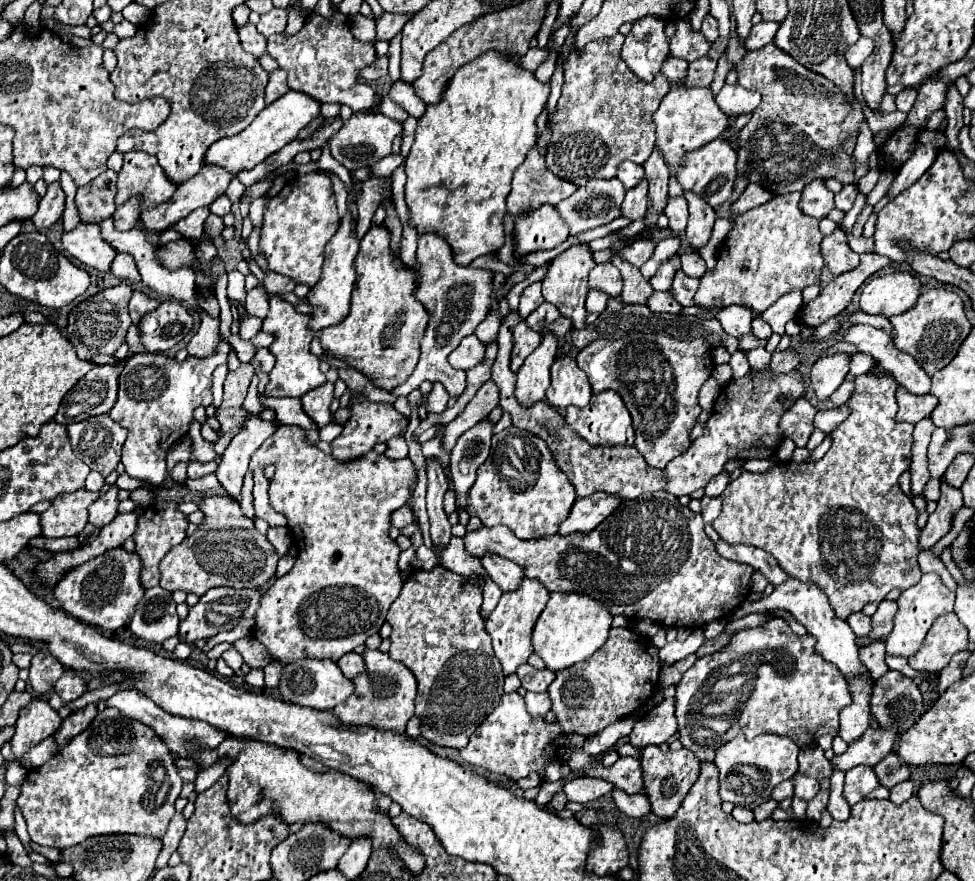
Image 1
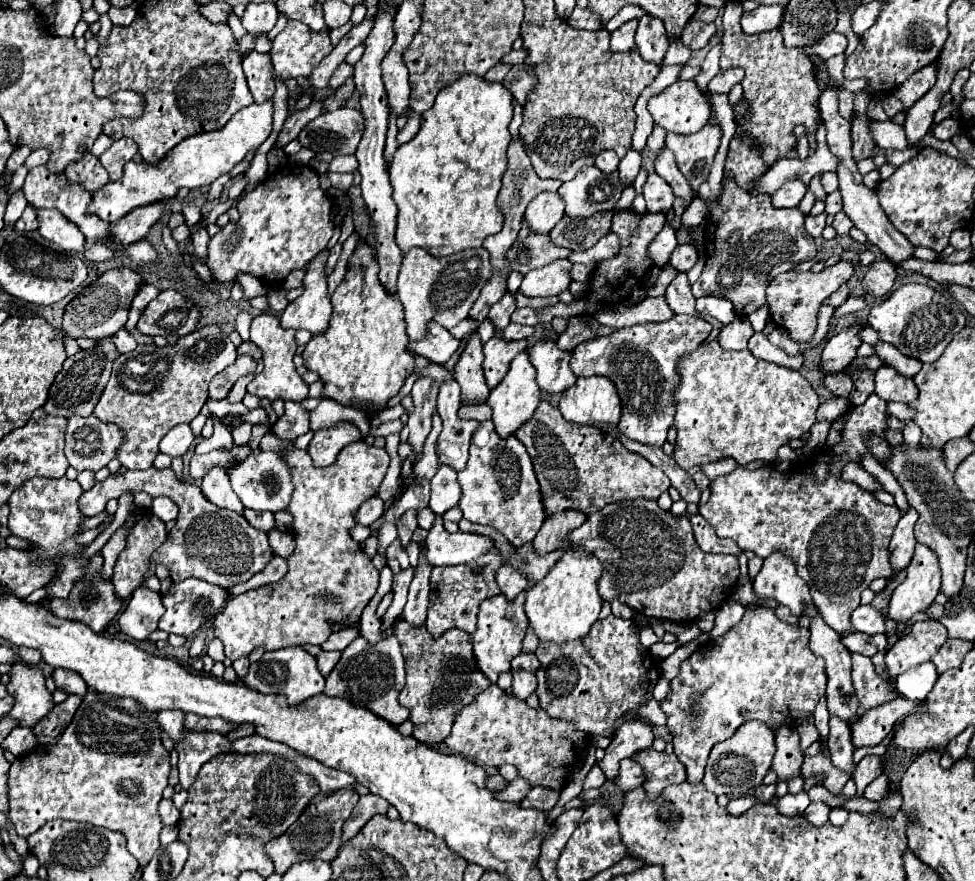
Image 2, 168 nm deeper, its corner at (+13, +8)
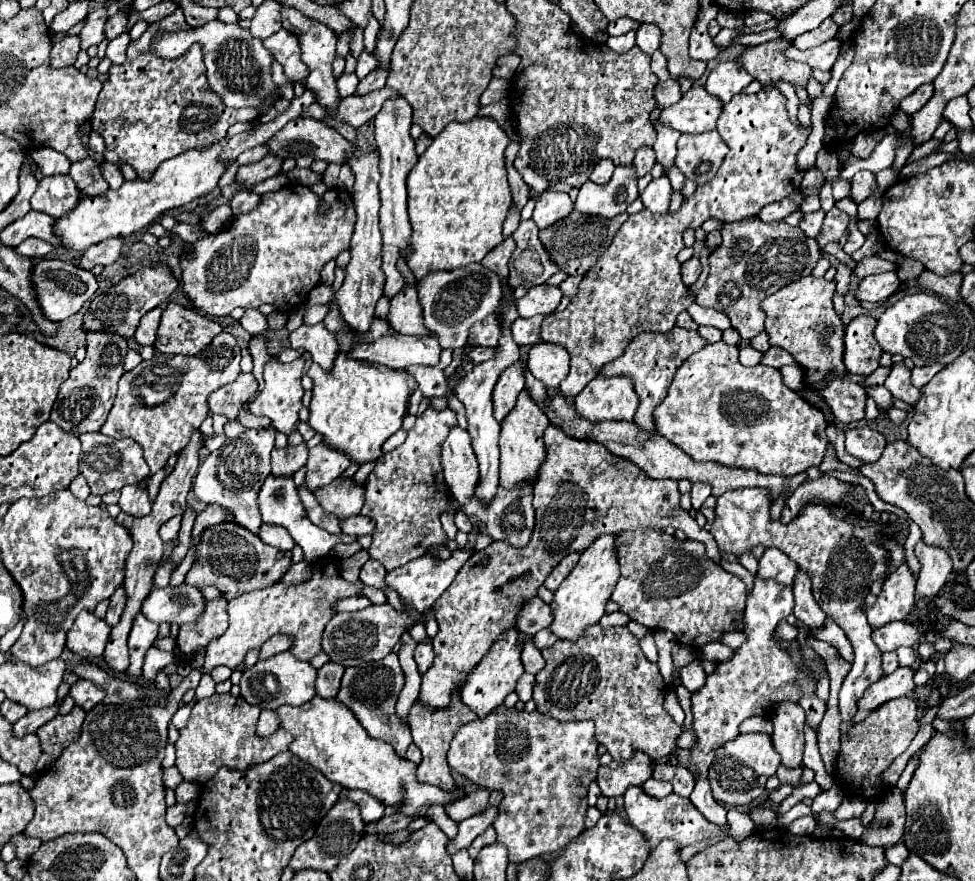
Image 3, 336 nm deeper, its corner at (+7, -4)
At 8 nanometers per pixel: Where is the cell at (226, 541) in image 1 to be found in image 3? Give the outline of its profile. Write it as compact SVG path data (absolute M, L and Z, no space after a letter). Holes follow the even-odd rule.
M221 522L213 528L205 528L205 532L201 534L201 540L197 542L197 560L193 562L193 568L187 572L185 584L195 586L199 590L215 586L227 600L231 600L245 592L277 584L289 566L289 552L281 552L265 544L257 534L245 530L235 522ZM233 558L239 558L239 562L235 564Z

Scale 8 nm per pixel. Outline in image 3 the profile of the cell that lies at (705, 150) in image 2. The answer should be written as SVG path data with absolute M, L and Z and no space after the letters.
M717 130L705 134L683 134L677 140L677 168L695 184L707 184L727 156L727 144Z

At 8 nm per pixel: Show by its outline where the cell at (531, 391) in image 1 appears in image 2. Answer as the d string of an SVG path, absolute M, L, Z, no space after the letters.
M521 352L513 362L511 362L511 370L509 374L505 376L503 384L499 384L499 388L493 388L489 398L487 398L487 404L491 406L493 410L493 424L495 424L495 432L503 438L509 438L509 436L515 436L515 432L527 422L531 420L533 412L537 410L541 402L541 390L537 386L537 380L535 380L535 368L533 364L529 362L529 356L527 352Z

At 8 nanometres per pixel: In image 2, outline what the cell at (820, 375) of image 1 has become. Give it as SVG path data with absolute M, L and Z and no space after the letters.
M851 324L849 328L833 334L823 352L821 352L821 370L825 374L829 372L841 372L845 366L849 366L855 356L857 356L857 348L861 346L861 338L859 332L865 328L865 324Z

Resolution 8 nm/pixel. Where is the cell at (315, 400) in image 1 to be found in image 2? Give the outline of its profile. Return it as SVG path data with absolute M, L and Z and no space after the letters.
M285 402L285 414L273 424L273 434L283 440L295 440L305 432L309 432L309 412L301 404Z

